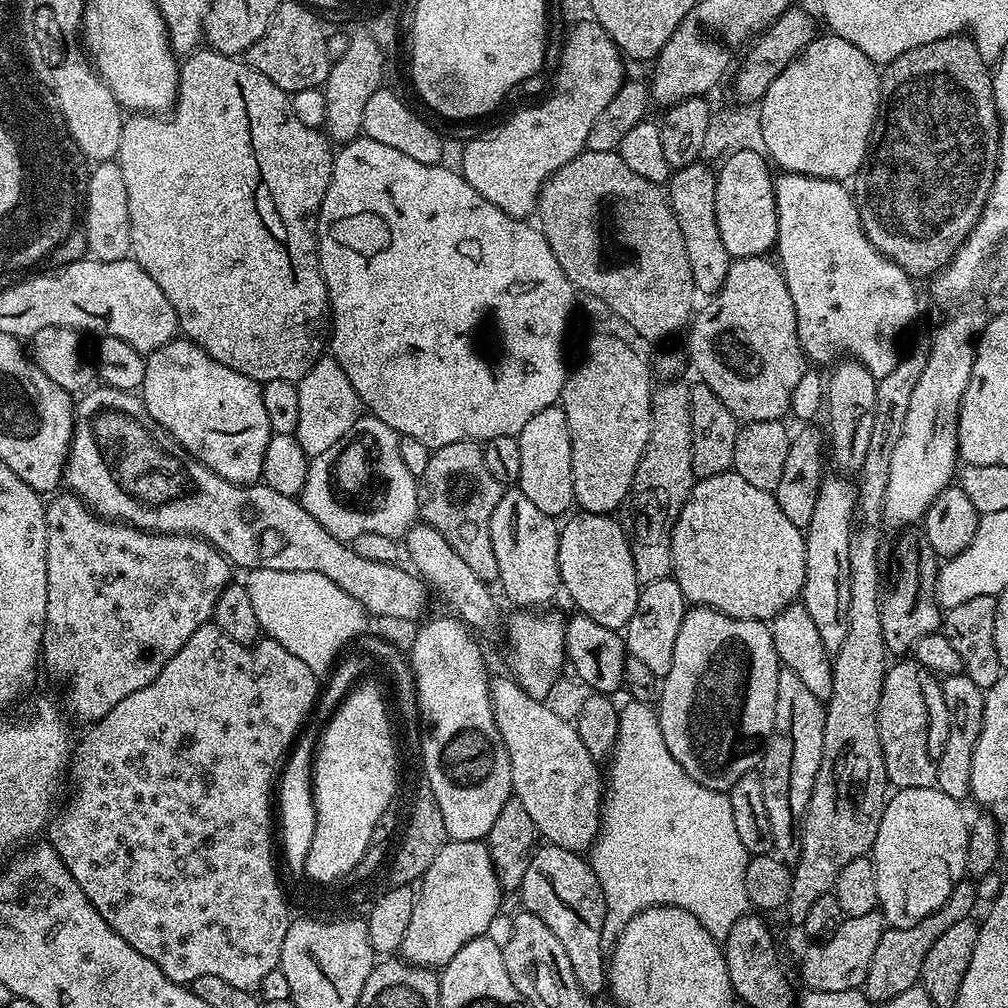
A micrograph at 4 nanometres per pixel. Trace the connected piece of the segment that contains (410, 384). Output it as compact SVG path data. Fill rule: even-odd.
M361 134L356 139L350 141L349 144L343 145L335 153L332 161L332 173L330 174L330 186L322 198L322 206L320 207L320 215L318 217L320 269L326 282L330 305L330 352L331 355L335 356L338 366L342 366L342 370L346 370L346 378L350 378L350 386L354 386L361 405L371 415L377 416L382 422L386 422L386 426L390 426L400 436L418 438L418 442L422 442L427 448L433 450L442 446L450 446L454 442L462 442L463 440L483 442L490 438L502 438L503 436L519 437L522 426L526 426L526 422L530 422L530 418L534 418L534 414L538 414L538 410L546 410L553 407L559 401L566 379L566 367L564 368L564 331L568 328L568 315L571 314L572 308L574 312L574 289L571 282L566 278L562 266L558 266L558 262L554 258L554 250L550 250L543 232L540 231L539 227L532 225L531 228L528 223L527 219L510 216L502 210L498 210L498 206L494 206L494 202L486 202L486 198L482 198L482 194L478 194L478 190L474 190L474 186L470 186L470 182L466 182L466 178L461 176L459 172L450 170L441 163L427 164L426 162L417 162L414 158L400 153L399 150L393 150L391 146L385 146L383 142L374 142L374 138L369 136Z

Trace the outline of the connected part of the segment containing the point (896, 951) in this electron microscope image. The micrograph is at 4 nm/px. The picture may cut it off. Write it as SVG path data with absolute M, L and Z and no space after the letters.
M968 878L961 880L953 888L953 892L947 898L942 906L934 910L928 917L922 918L917 925L910 926L908 929L898 929L893 927L885 927L882 938L878 938L878 947L874 950L874 958L870 958L870 970L866 974L862 990L872 1001L873 1005L883 1005L884 1001L894 998L898 994L902 994L902 990L910 990L917 987L920 971L922 970L922 962L926 958L926 953L929 952L930 946L934 946L934 941L943 934L945 930L950 930L950 926L954 926L954 922L962 922L969 919L973 915L972 907L976 904L976 888L972 884L973 881Z

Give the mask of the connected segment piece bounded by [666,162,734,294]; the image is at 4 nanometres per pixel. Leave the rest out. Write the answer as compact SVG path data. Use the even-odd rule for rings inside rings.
M704 162L675 169L666 185L666 195L674 218L678 218L678 230L682 230L686 241L686 258L690 258L690 274L697 293L717 292L722 282L726 282L726 270L730 270L734 257L722 243L722 234L718 234L716 172L708 169Z

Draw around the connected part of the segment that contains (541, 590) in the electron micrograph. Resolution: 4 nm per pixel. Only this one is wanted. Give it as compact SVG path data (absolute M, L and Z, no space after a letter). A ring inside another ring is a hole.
M512 486L501 491L498 506L494 506L490 518L490 542L494 542L494 558L498 558L498 587L504 591L504 596L510 603L516 604L520 610L540 610L561 591L560 567L558 566L558 538L560 530L553 517L542 514L538 506L533 506L530 498L522 494L519 487Z

